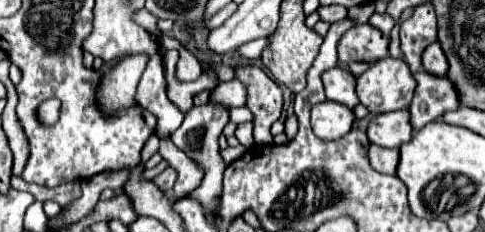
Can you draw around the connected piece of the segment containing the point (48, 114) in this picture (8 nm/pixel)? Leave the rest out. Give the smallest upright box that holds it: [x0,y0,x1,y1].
[38,98,60,124]

